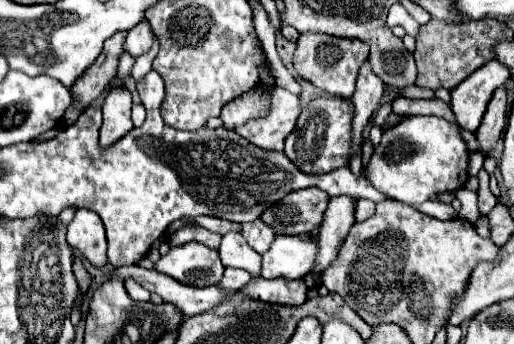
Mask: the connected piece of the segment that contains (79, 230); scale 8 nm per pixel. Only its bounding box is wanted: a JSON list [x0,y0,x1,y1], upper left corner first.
[68,208,106,268]

